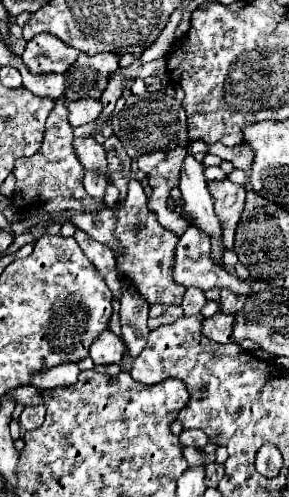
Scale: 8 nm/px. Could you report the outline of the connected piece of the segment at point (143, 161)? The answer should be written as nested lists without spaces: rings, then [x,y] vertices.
[[[152,152],[152,154],[144,154],[144,156],[140,156],[138,158],[138,166],[140,166],[140,170],[144,172],[144,174],[148,174],[158,162],[162,162],[164,160],[164,152]]]

